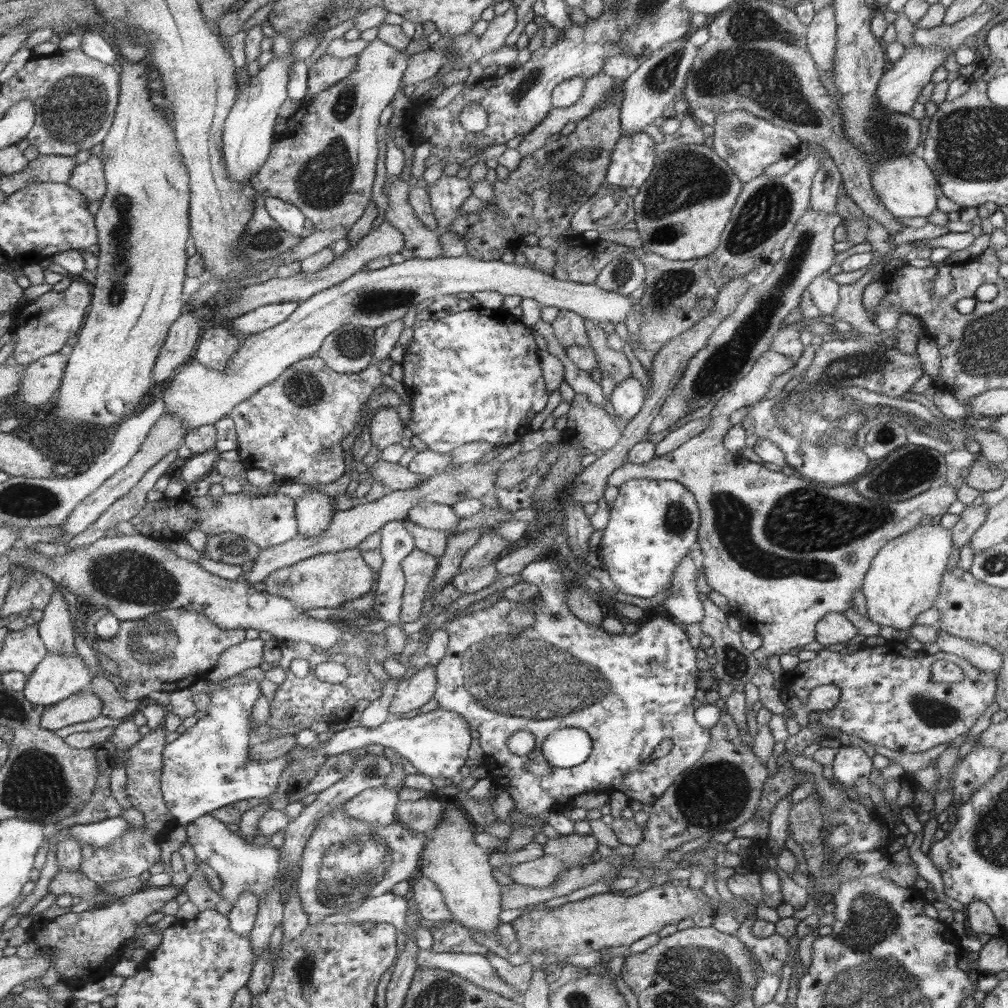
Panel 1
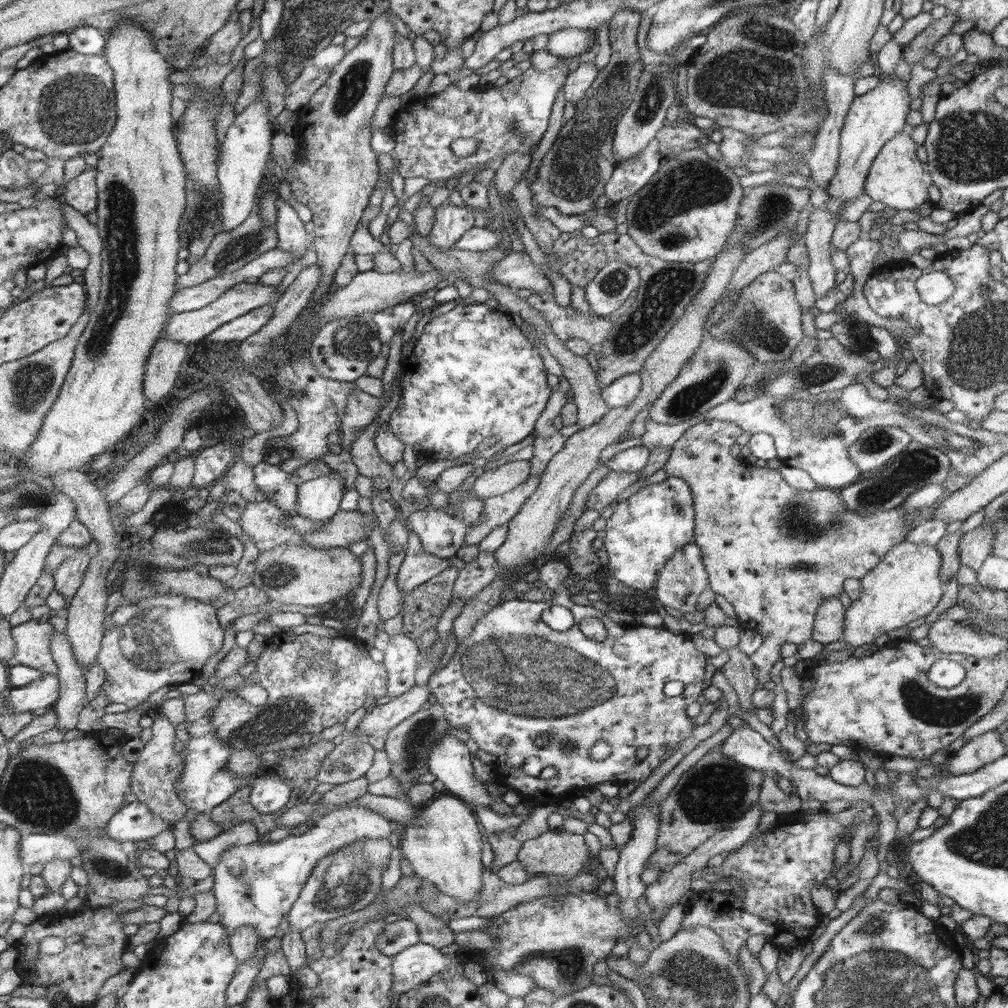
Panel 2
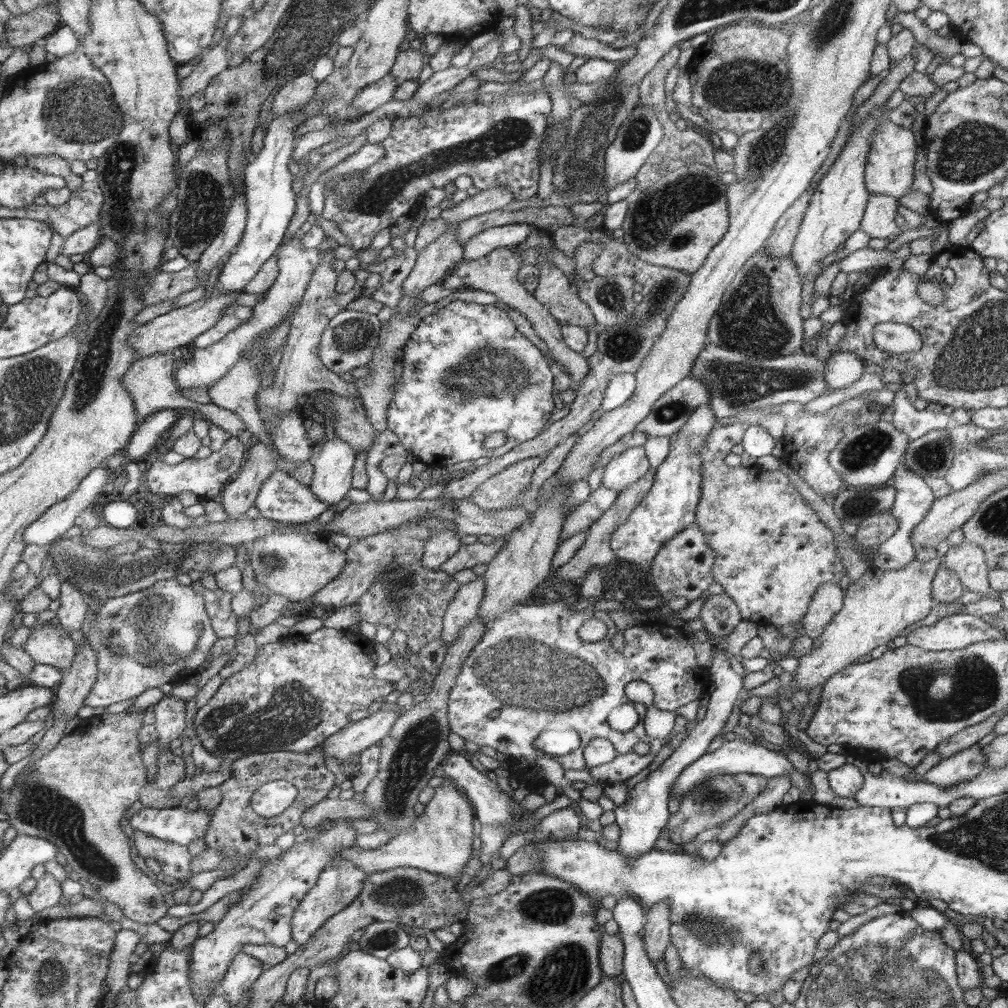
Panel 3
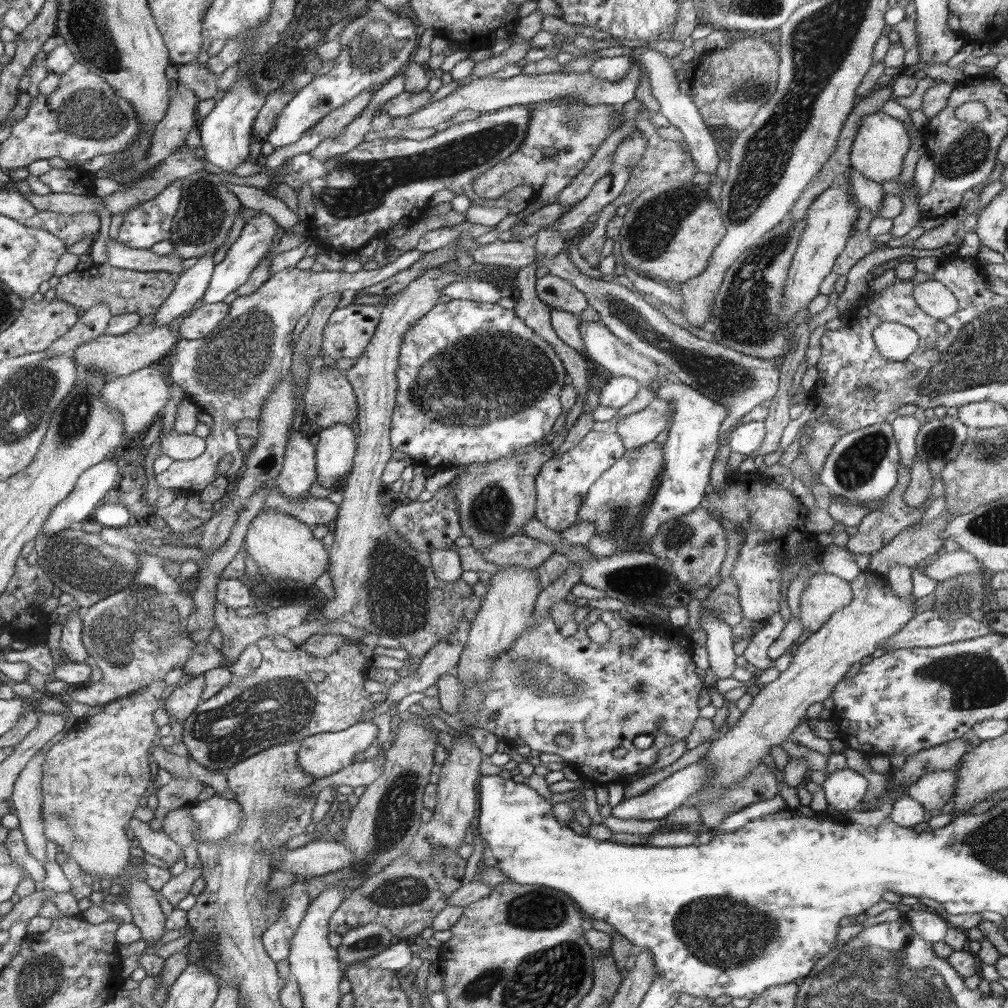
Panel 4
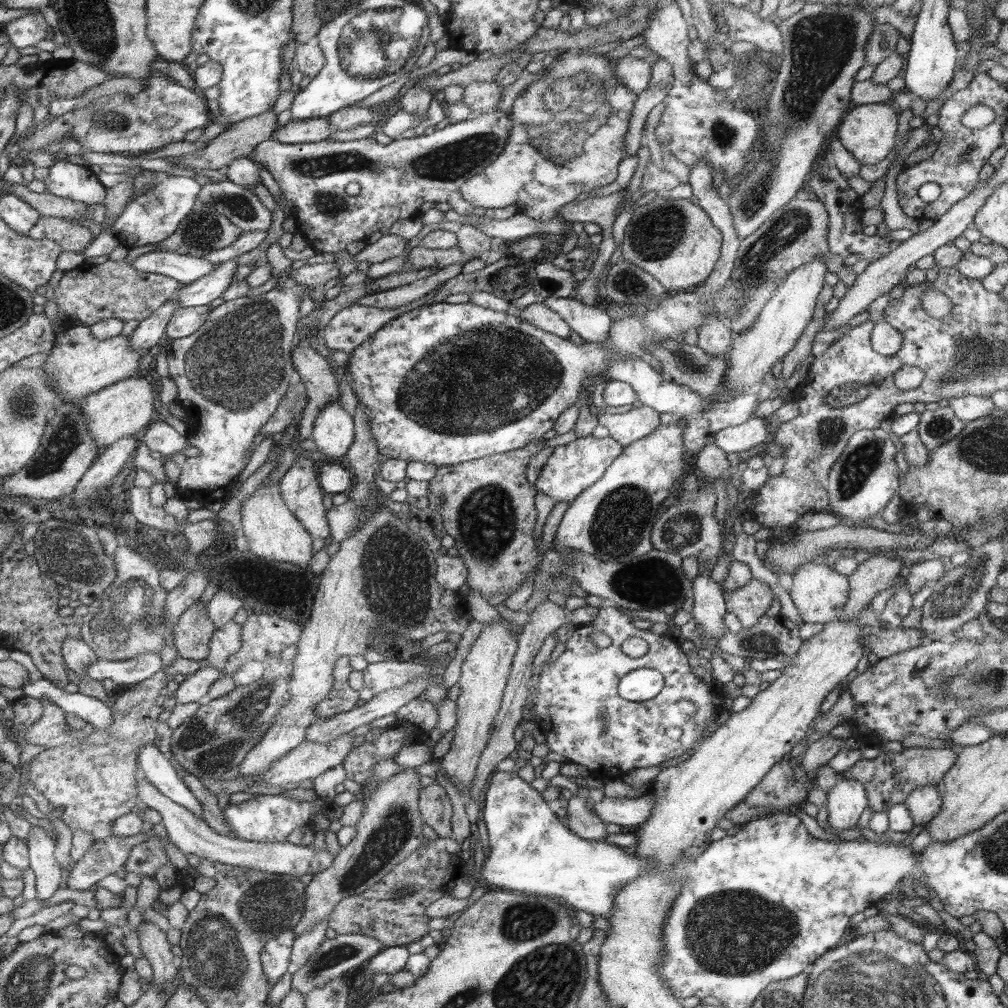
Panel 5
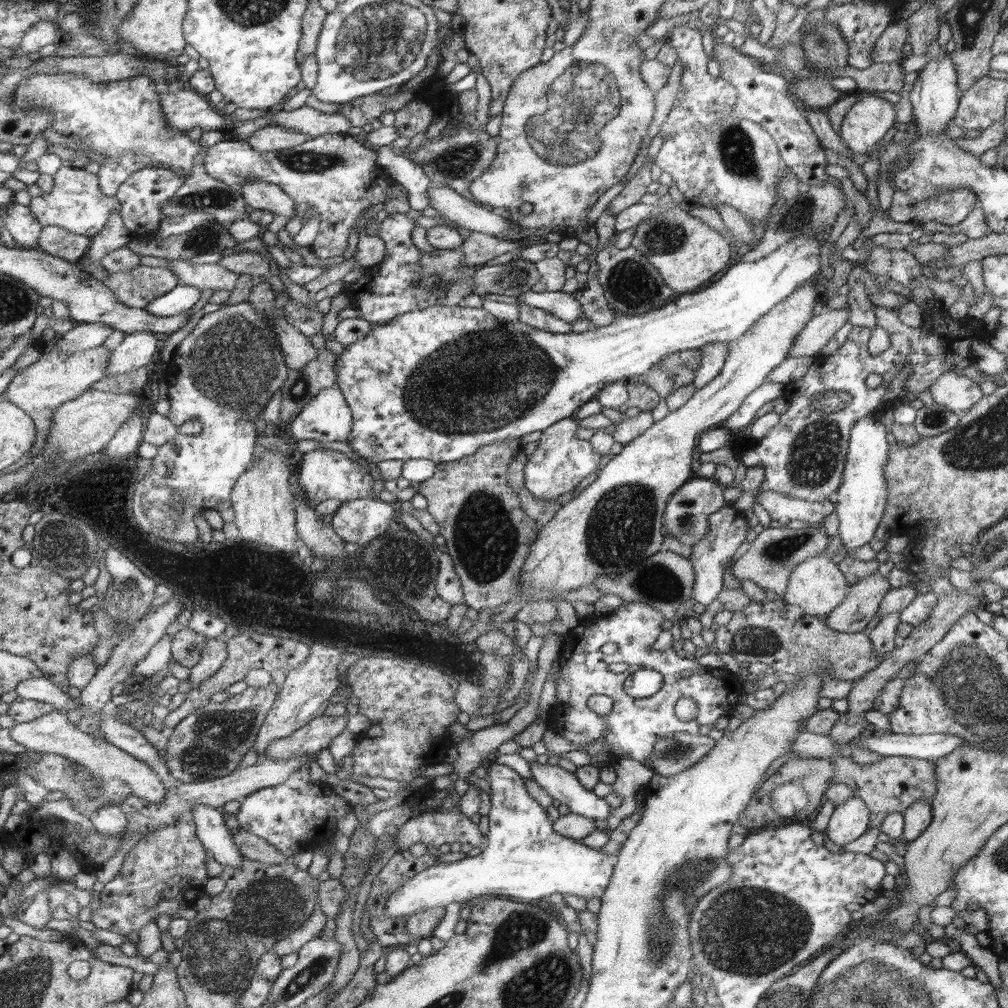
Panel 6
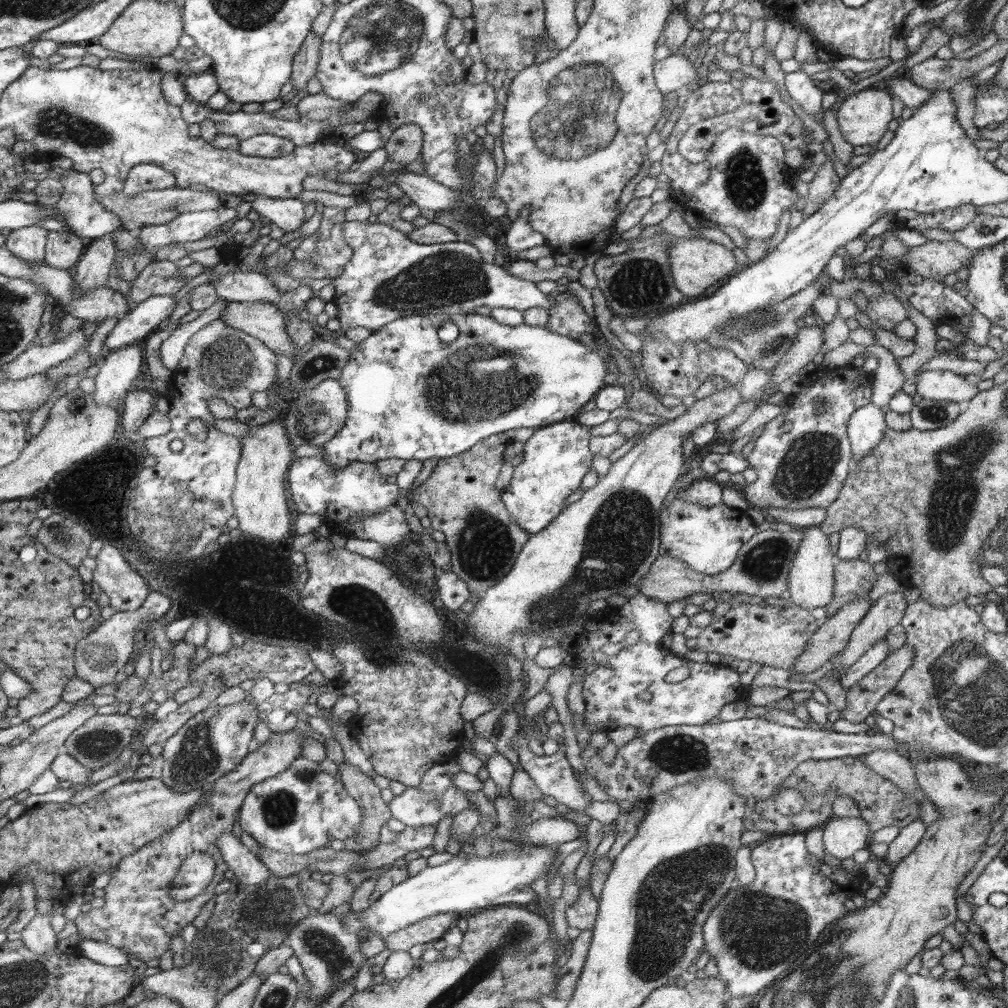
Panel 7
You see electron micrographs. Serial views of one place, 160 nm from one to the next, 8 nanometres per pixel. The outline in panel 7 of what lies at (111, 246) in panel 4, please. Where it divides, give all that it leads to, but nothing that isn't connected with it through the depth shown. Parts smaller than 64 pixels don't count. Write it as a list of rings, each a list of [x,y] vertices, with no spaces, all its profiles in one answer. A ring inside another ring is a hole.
[[[236,269],[236,271],[229,272],[222,276],[222,279],[218,279],[218,281],[214,281],[213,277],[211,276],[209,283],[215,288],[217,297],[226,302],[262,302],[270,304],[276,304],[280,302],[281,292],[277,289],[273,282],[266,275],[254,270],[242,272],[239,269]]]

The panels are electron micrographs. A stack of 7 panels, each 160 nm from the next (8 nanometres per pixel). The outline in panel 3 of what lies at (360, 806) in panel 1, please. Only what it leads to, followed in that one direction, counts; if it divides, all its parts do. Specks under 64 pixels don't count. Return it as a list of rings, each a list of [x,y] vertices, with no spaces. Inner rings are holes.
[[[340,820],[330,830],[322,831],[320,834],[315,834],[313,841],[305,841],[303,844],[292,846],[290,850],[279,856],[278,859],[268,860],[268,863],[260,869],[257,879],[248,886],[247,895],[243,896],[240,903],[236,903],[233,907],[228,909],[228,912],[223,916],[222,920],[218,922],[213,932],[208,936],[201,937],[193,942],[191,948],[191,955],[189,960],[189,979],[193,984],[193,994],[199,1000],[211,1000],[211,988],[217,980],[221,980],[228,973],[234,959],[241,952],[243,944],[272,944],[274,946],[286,946],[288,942],[294,940],[292,938],[292,917],[299,908],[304,897],[311,892],[312,888],[318,883],[319,877],[323,871],[327,869],[330,863],[333,862],[334,856],[348,848],[348,846],[356,846],[356,837],[358,833],[350,827],[350,822]]]

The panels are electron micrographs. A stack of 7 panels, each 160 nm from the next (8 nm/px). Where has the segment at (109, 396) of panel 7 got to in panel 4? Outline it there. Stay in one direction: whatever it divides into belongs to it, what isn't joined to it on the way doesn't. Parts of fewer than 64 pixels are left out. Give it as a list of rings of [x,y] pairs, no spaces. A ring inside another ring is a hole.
[[[214,254],[200,257],[199,261],[190,268],[186,268],[177,280],[172,294],[164,302],[154,316],[154,325],[170,325],[184,312],[190,311],[192,306],[202,299],[208,288],[213,268]]]

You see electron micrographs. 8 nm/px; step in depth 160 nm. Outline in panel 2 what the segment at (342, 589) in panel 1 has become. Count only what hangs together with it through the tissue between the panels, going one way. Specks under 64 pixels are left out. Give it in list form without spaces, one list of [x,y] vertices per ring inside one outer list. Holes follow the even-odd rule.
[[[299,539],[275,546],[272,550],[259,551],[255,563],[254,586],[280,605],[329,606],[357,589],[362,580],[361,562],[346,547],[321,549]]]

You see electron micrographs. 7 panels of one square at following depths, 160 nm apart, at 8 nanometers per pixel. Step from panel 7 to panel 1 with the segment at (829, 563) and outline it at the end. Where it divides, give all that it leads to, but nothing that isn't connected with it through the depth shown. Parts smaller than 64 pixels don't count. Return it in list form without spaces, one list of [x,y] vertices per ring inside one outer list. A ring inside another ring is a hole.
[[[826,613],[815,626],[815,646],[842,644],[858,634],[858,629],[843,613]]]

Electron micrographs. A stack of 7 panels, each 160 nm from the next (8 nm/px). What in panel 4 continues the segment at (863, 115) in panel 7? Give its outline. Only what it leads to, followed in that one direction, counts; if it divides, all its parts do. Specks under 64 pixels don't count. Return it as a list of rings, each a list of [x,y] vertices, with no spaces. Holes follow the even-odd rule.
[[[882,111],[874,112],[860,120],[849,154],[850,164],[874,182],[897,182],[910,143],[911,136],[904,123]]]

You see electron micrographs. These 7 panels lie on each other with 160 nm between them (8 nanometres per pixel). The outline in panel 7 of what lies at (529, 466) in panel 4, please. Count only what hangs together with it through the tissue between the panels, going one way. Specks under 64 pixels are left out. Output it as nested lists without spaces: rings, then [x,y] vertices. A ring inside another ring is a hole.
[[[504,433],[493,435],[487,440],[472,446],[471,450],[452,458],[436,460],[433,471],[420,486],[412,491],[411,500],[424,506],[428,510],[428,518],[431,520],[432,530],[440,530],[444,533],[445,543],[451,552],[451,571],[466,582],[470,592],[484,596],[502,577],[511,572],[512,565],[523,550],[523,546],[531,537],[528,532],[522,530],[515,522],[512,522],[511,514],[507,506],[504,506],[502,491],[495,487],[496,479],[502,468],[502,452],[508,444],[508,436]]]

